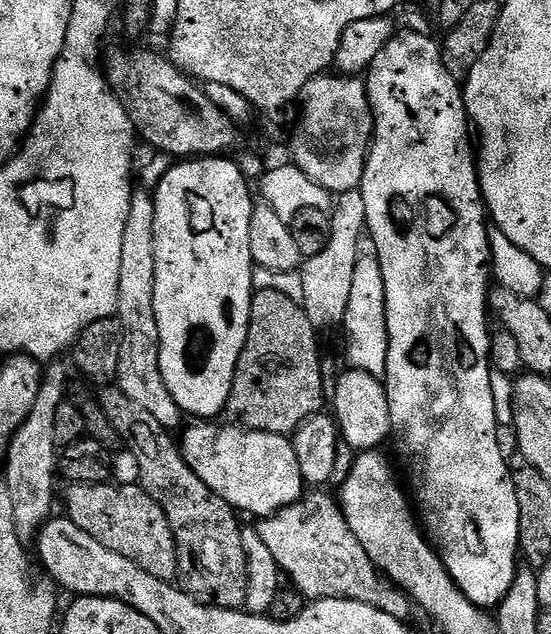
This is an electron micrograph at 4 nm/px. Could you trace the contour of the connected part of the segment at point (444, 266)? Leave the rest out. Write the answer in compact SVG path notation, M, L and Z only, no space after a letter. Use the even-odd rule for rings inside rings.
M398 31L398 32L397 32L397 33L396 33L396 34L395 34L395 35L393 35L393 37L392 37L392 38L391 38L391 42L387 42L387 46L383 46L383 47L382 47L382 48L381 48L381 49L380 49L380 50L379 50L379 54L375 54L375 62L374 62L374 63L373 63L373 67L372 67L372 68L370 68L370 69L369 69L369 71L368 71L368 73L367 73L367 91L368 91L368 94L369 94L369 106L370 106L370 108L372 108L372 110L373 110L373 139L372 139L372 141L371 141L371 147L370 147L370 149L369 149L369 158L368 158L368 160L366 160L366 161L365 161L365 173L364 173L364 174L363 174L363 178L362 178L362 179L361 179L361 186L360 186L360 189L361 189L361 193L362 193L362 194L363 194L363 202L364 202L364 203L365 203L365 226L366 226L366 229L367 229L367 236L368 236L368 239L370 239L370 238L371 238L371 239L373 239L373 248L374 248L374 250L375 250L375 251L377 251L377 264L378 264L378 265L377 265L377 264L376 264L376 267L377 267L377 268L378 268L378 269L379 269L379 271L380 271L380 274L381 274L381 281L382 281L382 282L383 282L383 290L384 290L384 291L385 291L385 317L386 317L386 318L387 318L387 334L388 334L388 335L389 335L389 349L388 349L388 350L387 350L387 360L386 360L386 362L385 362L385 374L384 374L384 377L383 377L383 383L384 383L384 385L385 385L385 396L386 396L386 397L387 397L387 399L388 399L388 400L389 400L389 417L390 417L390 418L391 418L391 422L392 422L392 423L393 423L393 426L392 426L392 429L391 429L391 432L392 432L392 435L393 435L393 436L394 436L394 437L395 437L395 440L396 440L396 436L397 436L397 452L398 452L398 454L399 454L399 455L401 455L401 460L402 460L402 462L403 462L403 463L405 463L405 468L406 468L406 470L407 470L407 471L409 471L409 484L410 484L410 485L409 485L409 484L408 484L408 487L409 487L409 488L410 488L410 489L411 489L411 492L412 492L412 488L411 488L411 487L413 487L413 492L414 492L414 493L413 493L413 492L412 492L412 495L413 495L413 496L414 496L414 497L415 497L415 500L416 500L416 496L415 496L415 495L417 495L417 500L418 500L418 502L419 502L419 503L421 503L421 512L420 512L420 508L419 508L419 520L420 520L420 523L421 523L421 524L422 524L422 525L423 525L423 532L424 532L424 535L425 535L425 536L426 536L426 537L428 537L428 539L429 539L429 540L430 540L430 541L431 541L431 543L432 543L432 545L433 545L433 547L434 547L434 549L435 549L435 551L436 551L436 553L437 553L437 555L438 555L438 556L440 556L440 557L441 557L441 561L442 561L442 563L444 563L444 564L445 564L445 569L446 569L446 571L448 571L448 572L449 572L449 577L450 577L450 579L452 579L452 580L453 580L453 585L454 585L454 587L456 587L456 588L457 588L457 589L458 589L458 590L459 590L459 591L461 591L461 592L462 592L462 594L463 594L463 595L465 595L465 597L467 597L467 599L468 599L468 600L469 600L469 601L470 601L470 603L472 603L472 604L473 604L473 605L475 605L475 607L476 607L476 608L479 608L479 609L482 609L482 610L493 610L493 609L496 609L496 607L497 607L497 605L498 605L498 604L500 604L500 603L501 603L501 600L502 600L502 599L503 599L503 597L505 597L505 595L506 595L506 594L507 594L507 590L511 590L511 582L512 582L512 581L513 581L513 579L514 579L514 578L516 578L516 576L517 576L517 570L518 570L518 567L519 567L519 561L517 561L517 556L518 556L518 560L519 560L519 545L520 545L520 543L521 543L521 539L520 539L520 538L519 538L519 502L518 502L518 501L517 501L517 495L516 495L516 494L515 494L515 490L514 490L514 489L513 489L513 482L512 482L512 479L510 479L510 476L511 476L511 468L510 468L510 465L509 465L509 464L508 464L508 463L507 463L507 460L506 460L506 464L505 464L505 456L504 456L504 454L503 454L503 453L501 453L501 444L500 444L500 442L499 442L499 441L497 441L497 400L496 400L496 398L495 398L495 397L493 397L493 380L492 380L492 378L491 378L491 377L489 377L489 372L490 372L490 373L491 373L491 331L490 331L490 332L489 332L489 320L490 320L490 317L489 317L489 316L488 316L488 315L487 315L487 303L488 303L488 302L489 302L489 301L490 301L490 298L491 298L491 287L490 287L490 288L489 288L489 280L490 280L490 284L491 284L491 257L490 257L490 254L489 254L489 233L490 233L490 229L489 229L489 228L488 228L488 227L486 227L486 228L485 228L485 220L486 220L486 224L487 224L487 209L486 209L486 206L485 206L485 202L484 202L484 200L482 200L482 199L481 199L481 184L480 184L480 182L478 182L478 181L477 181L477 166L476 166L476 163L475 163L475 148L474 148L474 145L473 145L473 148L472 148L472 146L471 146L471 145L469 145L469 132L470 132L470 136L471 136L471 121L470 121L470 118L469 118L469 114L468 114L468 112L466 112L466 110L465 110L465 98L464 98L464 95L463 95L463 88L462 88L462 85L461 85L461 84L460 84L460 83L459 83L459 81L457 81L457 80L456 80L456 79L455 79L455 78L453 78L453 77L452 77L452 76L451 76L451 74L449 74L449 73L448 73L448 72L447 72L447 67L445 67L445 66L444 66L444 64L443 64L443 62L442 62L442 61L441 61L441 47L442 47L442 45L441 45L441 44L440 44L440 43L438 43L438 41L437 41L437 40L436 40L436 42L435 42L435 41L433 41L433 40L432 40L432 38L431 38L431 37L429 37L429 36L424 36L424 34L423 34L423 33L421 33L421 32L401 32L401 31Z

